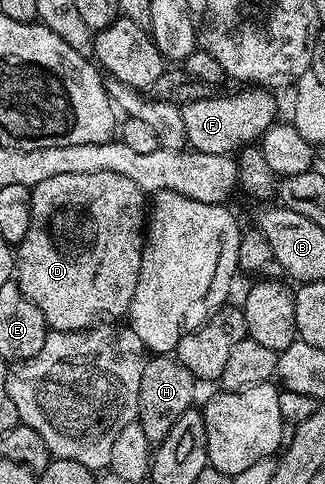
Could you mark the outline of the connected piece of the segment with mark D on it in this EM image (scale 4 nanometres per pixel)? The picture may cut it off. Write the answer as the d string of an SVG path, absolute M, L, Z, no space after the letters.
M60 173L56 177L48 177L48 181L40 181L30 193L32 201L32 221L28 221L28 233L24 233L24 241L16 245L16 282L18 288L44 313L46 325L50 331L85 331L103 321L118 321L127 314L132 305L132 297L136 293L136 281L140 273L144 232L148 222L148 199L136 185L120 173Z

